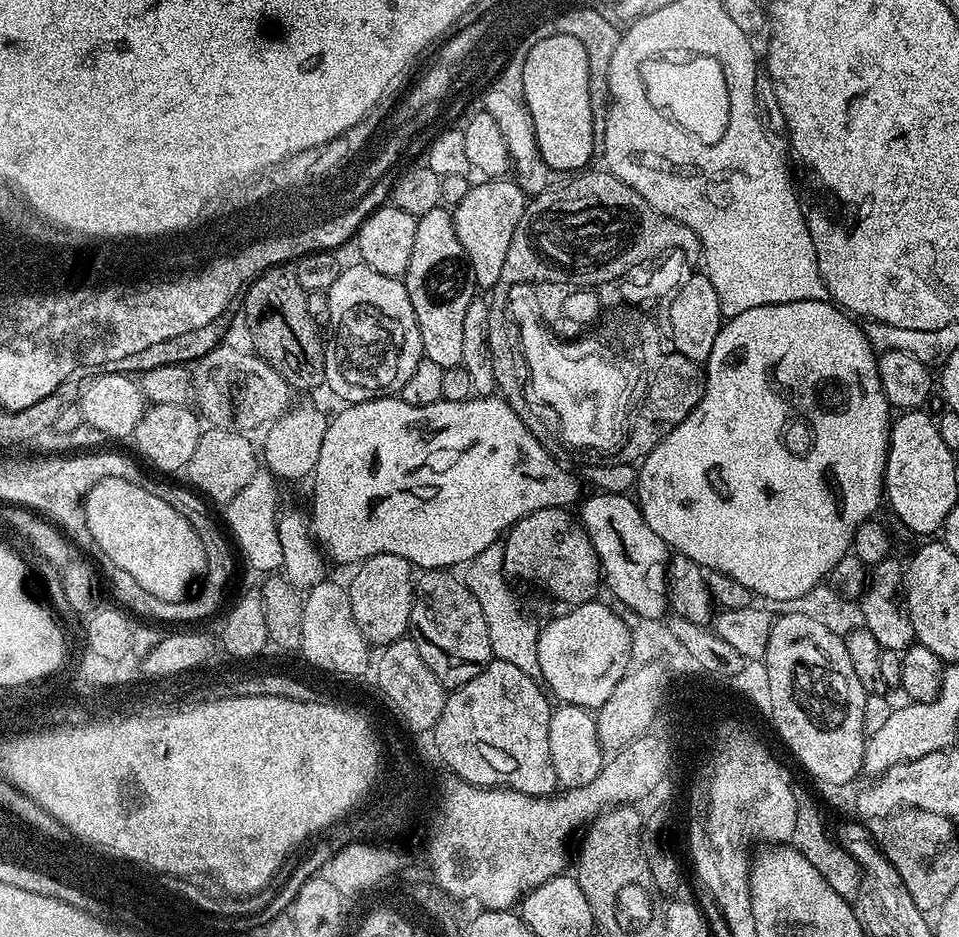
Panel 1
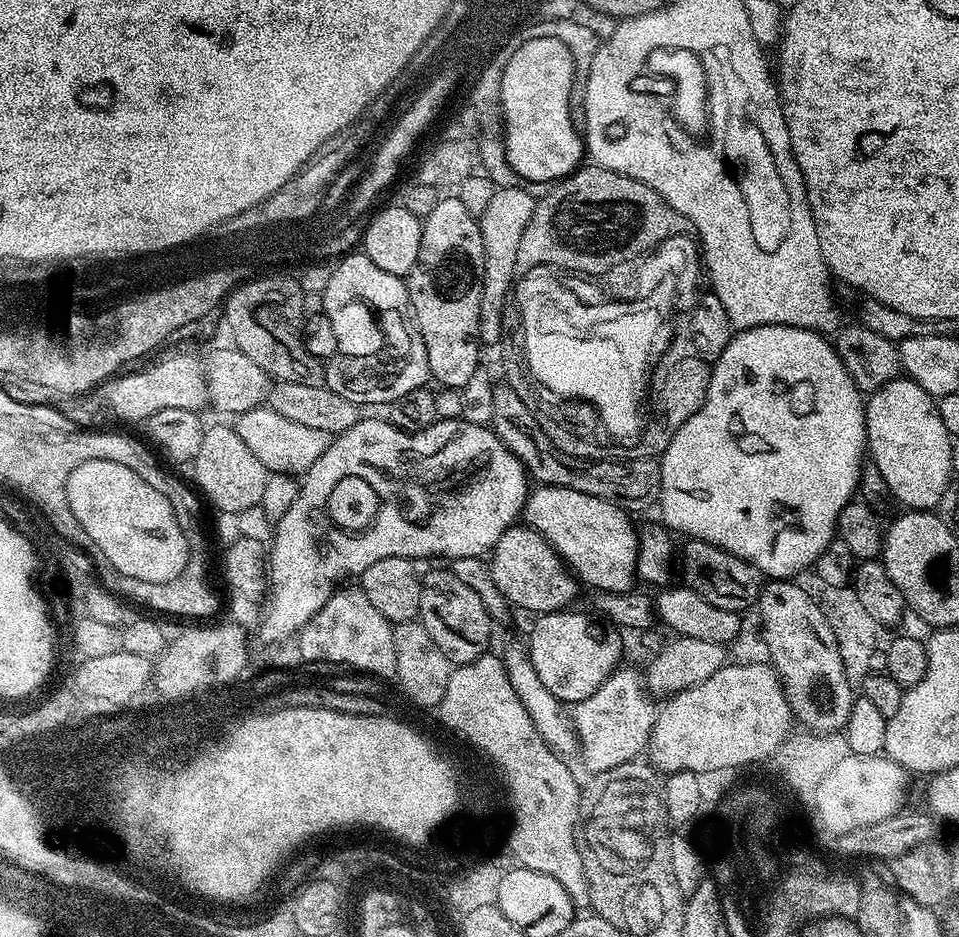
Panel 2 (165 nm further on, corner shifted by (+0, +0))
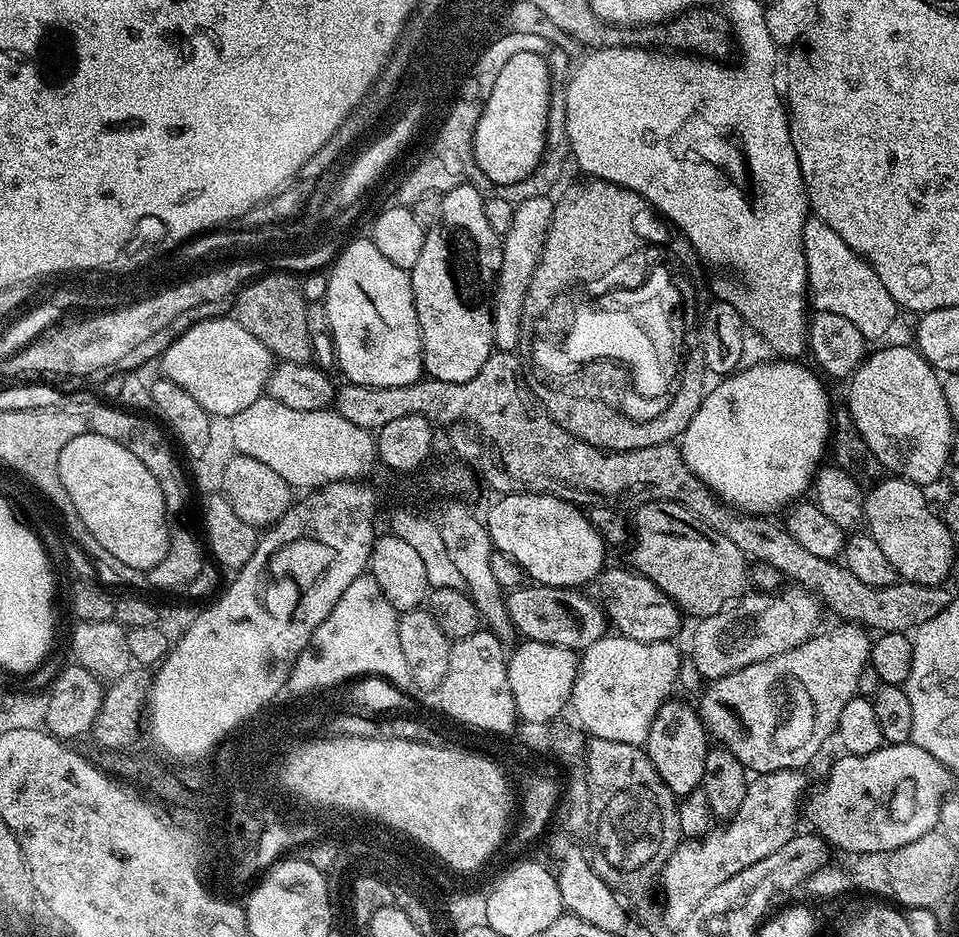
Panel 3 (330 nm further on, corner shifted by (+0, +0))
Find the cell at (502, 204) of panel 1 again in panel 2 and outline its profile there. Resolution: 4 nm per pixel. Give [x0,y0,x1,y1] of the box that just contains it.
[478,188,537,346]

